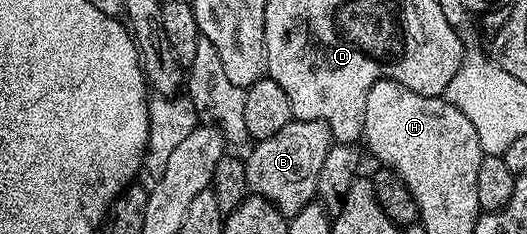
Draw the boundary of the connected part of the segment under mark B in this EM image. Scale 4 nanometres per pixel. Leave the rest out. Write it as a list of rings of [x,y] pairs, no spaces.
[[[291,120],[277,135],[258,142],[251,154],[246,154],[247,188],[263,197],[286,218],[291,218],[301,207],[316,200],[321,165],[333,144],[331,132],[322,121]]]

